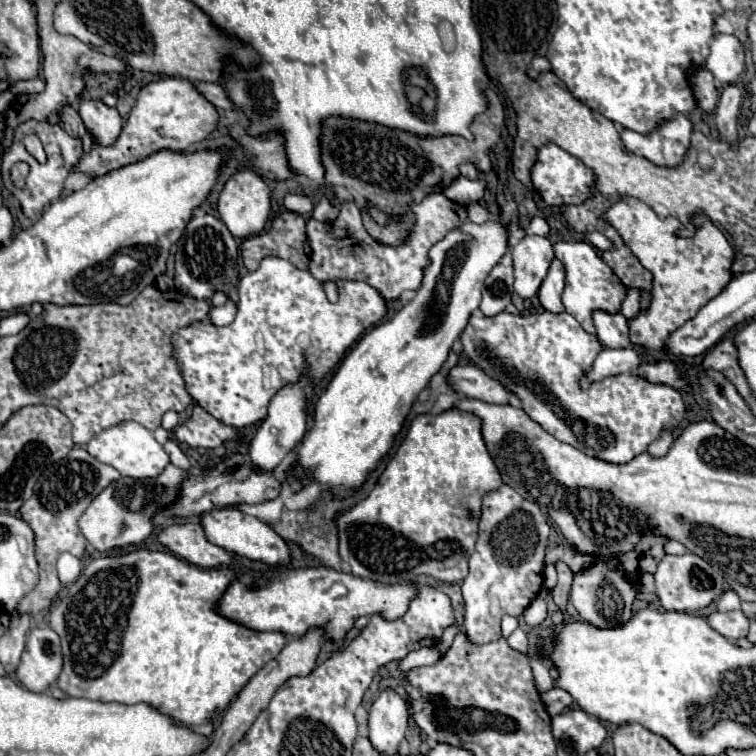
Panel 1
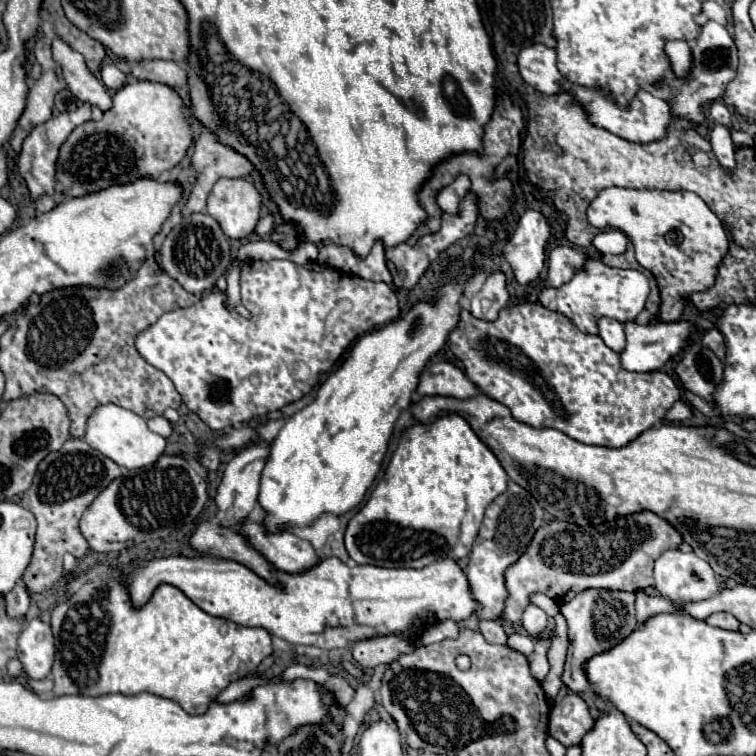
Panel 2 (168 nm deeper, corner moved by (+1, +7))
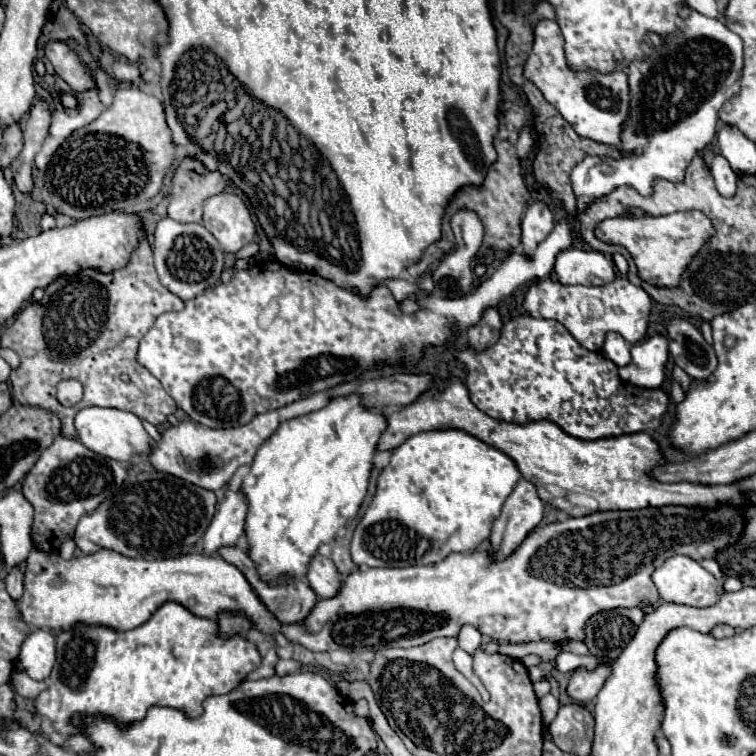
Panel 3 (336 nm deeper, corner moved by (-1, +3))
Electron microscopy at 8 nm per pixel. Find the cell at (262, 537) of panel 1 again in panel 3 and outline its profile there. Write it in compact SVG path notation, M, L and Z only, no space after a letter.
M319 554L313 556L311 560L307 580L311 588L315 590L315 594L319 594L319 598L333 598L341 590L341 584L343 584L343 576L335 568L333 560Z

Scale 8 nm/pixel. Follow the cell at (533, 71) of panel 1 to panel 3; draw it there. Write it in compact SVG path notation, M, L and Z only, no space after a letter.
M539 20L539 24L535 26L535 42L525 66L525 76L543 92L545 100L555 106L559 110L559 114L573 126L573 130L581 136L581 138L589 138L593 142L599 144L607 144L607 146L617 146L619 144L619 134L621 134L621 126L627 120L629 114L629 84L627 84L627 74L623 70L613 70L613 72L597 72L597 70L573 70L567 64L565 58L565 40L563 34L557 26L555 20Z

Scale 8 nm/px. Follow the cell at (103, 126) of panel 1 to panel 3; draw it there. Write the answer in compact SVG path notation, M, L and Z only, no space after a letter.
M47 42L43 46L43 52L45 52L47 60L53 64L57 76L61 76L75 92L93 88L91 76L83 70L77 54L71 52L65 42Z

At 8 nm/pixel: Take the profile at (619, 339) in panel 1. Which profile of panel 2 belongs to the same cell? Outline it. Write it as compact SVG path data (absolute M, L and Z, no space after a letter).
M601 318L597 322L599 326L599 336L603 338L603 342L615 350L615 352L621 352L625 348L625 332L623 332L623 324L613 320L613 318Z

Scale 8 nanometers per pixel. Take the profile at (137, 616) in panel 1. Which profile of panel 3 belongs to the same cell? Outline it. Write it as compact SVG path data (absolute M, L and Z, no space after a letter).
M177 602L163 604L143 626L119 634L103 626L77 624L57 636L57 664L49 676L49 688L43 690L33 706L39 716L47 716L59 734L81 734L81 728L71 726L73 716L107 716L117 724L133 724L145 718L151 706L169 706L197 718L203 712L203 700L213 694L229 694L243 678L261 664L257 648L243 636L219 638L215 622L191 614Z

